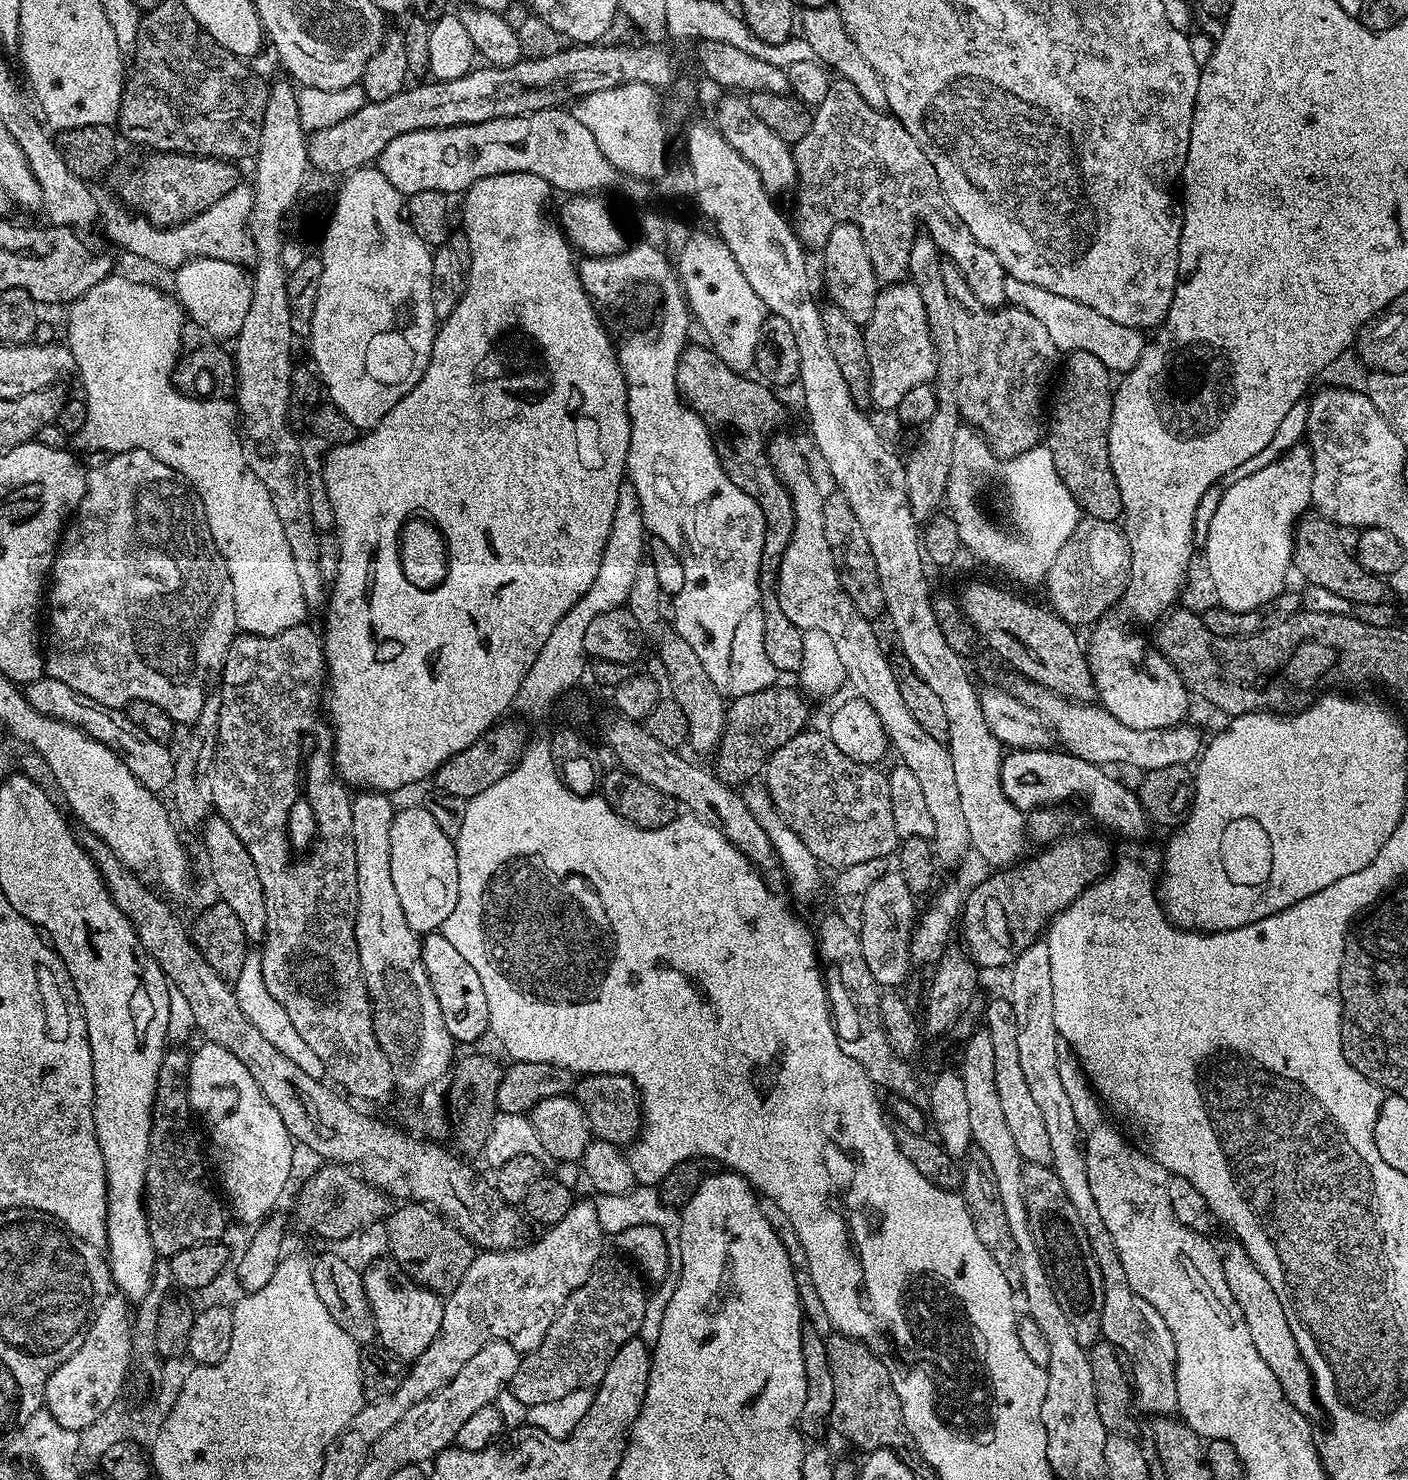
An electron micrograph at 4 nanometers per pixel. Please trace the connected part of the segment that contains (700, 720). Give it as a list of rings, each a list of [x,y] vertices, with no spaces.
[[[668,630],[668,633],[660,640],[660,660],[664,663],[664,672],[668,675],[668,688],[671,699],[686,714],[688,723],[687,747],[692,747],[696,752],[715,753],[716,747],[720,744],[720,735],[724,733],[724,713],[726,711],[726,700],[723,700],[721,689],[710,682],[710,678],[703,668],[702,662],[698,659],[698,654],[694,654],[686,643],[686,638],[682,638],[675,630]]]

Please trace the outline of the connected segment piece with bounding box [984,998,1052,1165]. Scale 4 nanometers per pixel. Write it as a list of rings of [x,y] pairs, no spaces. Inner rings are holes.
[[[1007,999],[992,1000],[984,1012],[986,1031],[990,1034],[990,1043],[994,1049],[994,1082],[998,1089],[998,1099],[1002,1105],[1002,1114],[1006,1118],[1006,1127],[1018,1146],[1018,1154],[1025,1164],[1051,1165],[1050,1134],[1038,1110],[1038,1102],[1030,1095],[1030,1086],[1026,1082],[1026,1073],[1022,1071],[1022,1061],[1018,1058],[1018,1026],[1014,1022],[1014,1010]]]

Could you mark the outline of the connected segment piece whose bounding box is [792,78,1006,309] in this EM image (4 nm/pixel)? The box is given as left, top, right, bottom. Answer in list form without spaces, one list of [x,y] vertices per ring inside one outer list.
[[[836,78],[829,83],[826,98],[815,105],[810,130],[792,148],[792,157],[796,163],[794,227],[801,244],[820,250],[830,238],[830,230],[840,224],[858,226],[858,230],[862,230],[876,279],[887,286],[899,284],[908,276],[908,251],[918,235],[916,223],[924,224],[923,231],[966,278],[966,286],[970,286],[974,298],[978,298],[978,302],[987,308],[1005,307],[1006,273],[1002,262],[998,262],[998,258],[994,258],[994,254],[990,254],[990,250],[986,250],[986,246],[982,246],[982,242],[970,234],[970,226],[966,226],[966,222],[954,214],[940,188],[938,174],[934,166],[930,166],[930,158],[926,158],[918,142],[910,138],[895,116],[870,106],[870,102],[866,102],[866,98],[862,98],[862,94],[858,94],[850,82]]]

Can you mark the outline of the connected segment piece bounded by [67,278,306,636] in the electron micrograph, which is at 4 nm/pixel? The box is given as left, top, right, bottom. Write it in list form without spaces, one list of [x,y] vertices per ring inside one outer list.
[[[109,278],[98,282],[98,286],[91,288],[86,294],[82,294],[78,299],[73,300],[68,312],[68,332],[72,335],[72,341],[70,341],[70,347],[72,350],[72,357],[76,363],[78,369],[78,377],[84,383],[84,393],[82,393],[82,399],[84,405],[88,408],[86,410],[86,426],[82,426],[80,435],[78,437],[79,443],[82,442],[92,452],[104,452],[100,454],[115,454],[118,452],[129,452],[130,450],[146,450],[146,454],[154,454],[154,458],[158,458],[158,462],[166,462],[166,466],[170,466],[177,472],[178,475],[184,477],[189,484],[192,485],[192,489],[200,496],[202,506],[206,510],[206,522],[210,526],[210,534],[214,538],[214,542],[218,546],[218,550],[224,555],[224,561],[226,562],[226,570],[230,570],[230,582],[234,582],[234,606],[236,607],[236,626],[241,633],[250,636],[273,636],[274,634],[282,634],[284,630],[290,630],[290,626],[298,626],[305,623],[306,609],[304,606],[304,599],[302,598],[302,582],[298,582],[298,573],[294,570],[294,554],[290,554],[290,545],[286,543],[286,534],[282,531],[282,521],[278,519],[278,514],[274,510],[274,502],[270,502],[270,494],[266,490],[266,486],[262,486],[262,482],[258,482],[258,478],[250,470],[250,466],[246,466],[246,458],[244,457],[244,451],[242,450],[242,442],[240,437],[242,435],[238,427],[238,409],[231,399],[226,400],[213,400],[211,398],[197,398],[195,396],[185,396],[183,392],[177,390],[174,383],[174,373],[176,371],[176,361],[180,359],[182,355],[182,347],[180,348],[180,335],[184,332],[184,324],[186,325],[186,316],[182,311],[179,303],[171,295],[168,296],[164,292],[159,292],[156,288],[151,288],[148,284],[139,284],[136,280],[116,280],[117,278]]]

